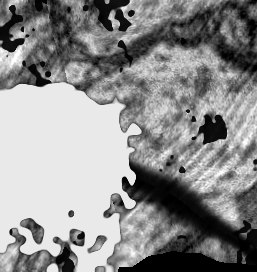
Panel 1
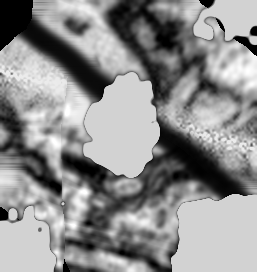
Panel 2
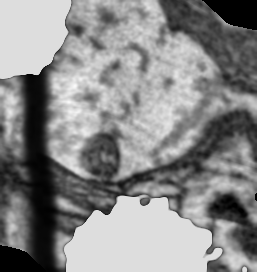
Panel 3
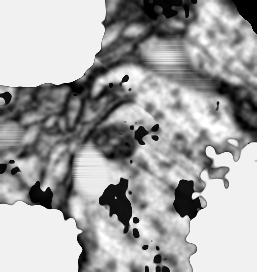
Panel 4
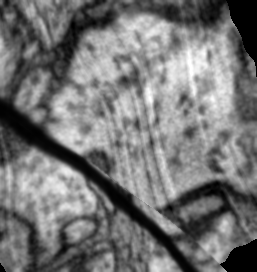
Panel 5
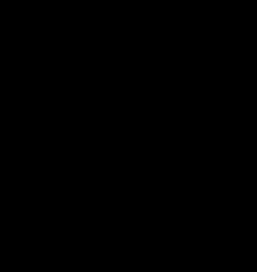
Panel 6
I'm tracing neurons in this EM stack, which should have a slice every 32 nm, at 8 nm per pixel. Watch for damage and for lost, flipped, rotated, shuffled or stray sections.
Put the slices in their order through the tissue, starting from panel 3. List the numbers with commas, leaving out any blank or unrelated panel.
3, 4, 1, 2, 5

